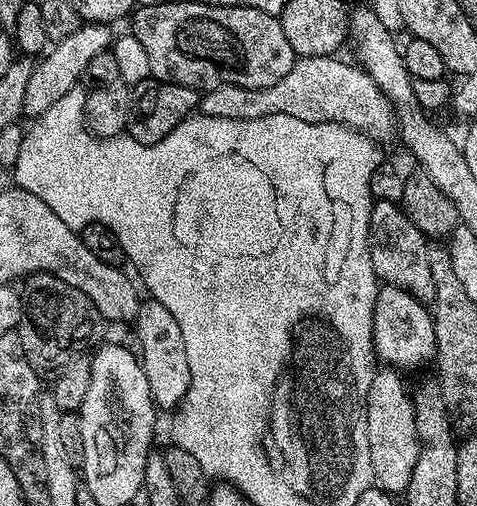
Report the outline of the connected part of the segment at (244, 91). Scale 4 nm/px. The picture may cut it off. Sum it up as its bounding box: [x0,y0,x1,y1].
[199,56,395,142]

